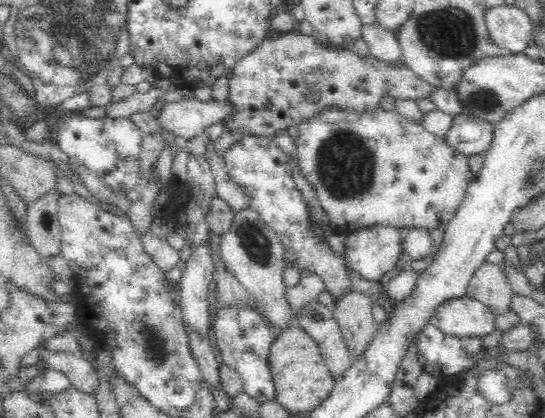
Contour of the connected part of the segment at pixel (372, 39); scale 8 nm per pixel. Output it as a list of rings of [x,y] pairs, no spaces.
[[[376,23],[370,27],[362,27],[362,36],[370,47],[370,55],[382,61],[384,66],[390,68],[405,66],[404,50],[396,33]]]

